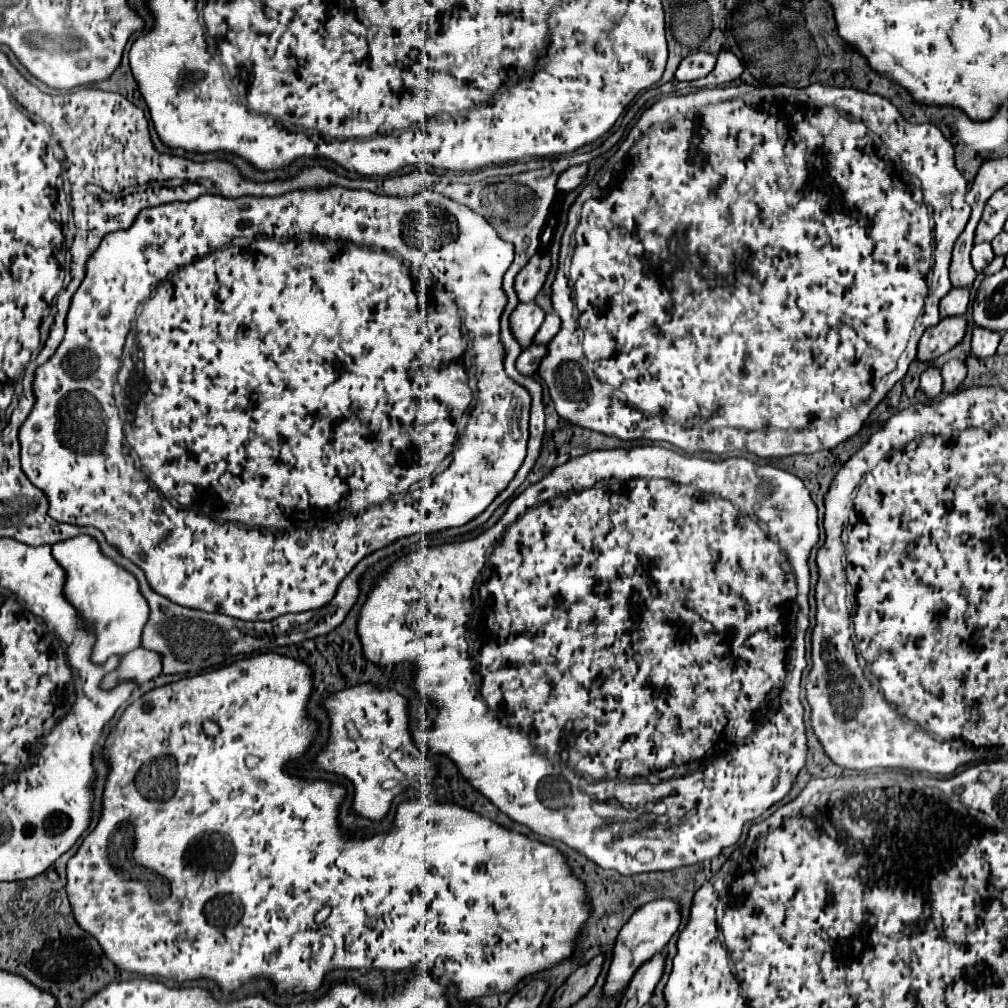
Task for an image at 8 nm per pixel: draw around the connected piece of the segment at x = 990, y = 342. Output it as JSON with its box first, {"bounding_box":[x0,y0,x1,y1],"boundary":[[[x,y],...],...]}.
{"bounding_box":[972,328,1000,358],"boundary":[[[974,328],[972,330],[972,356],[976,358],[988,358],[996,354],[1000,336],[996,332],[984,332],[984,328]]]}

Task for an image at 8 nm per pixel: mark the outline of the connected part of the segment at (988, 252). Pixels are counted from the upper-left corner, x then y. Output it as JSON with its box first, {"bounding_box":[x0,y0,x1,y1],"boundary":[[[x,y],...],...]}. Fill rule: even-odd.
{"bounding_box":[972,244,994,274],"boundary":[[[976,244],[972,248],[972,266],[974,270],[980,274],[984,272],[984,268],[994,260],[994,252],[992,252],[992,246],[990,244]]]}

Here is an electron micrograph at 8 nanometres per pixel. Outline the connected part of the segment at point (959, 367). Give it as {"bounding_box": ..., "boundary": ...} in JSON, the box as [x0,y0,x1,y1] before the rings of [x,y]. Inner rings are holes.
{"bounding_box":[942,360,966,394],"boundary":[[[948,360],[942,368],[942,380],[944,380],[942,392],[946,392],[946,394],[956,392],[964,378],[966,378],[966,364],[960,360]]]}

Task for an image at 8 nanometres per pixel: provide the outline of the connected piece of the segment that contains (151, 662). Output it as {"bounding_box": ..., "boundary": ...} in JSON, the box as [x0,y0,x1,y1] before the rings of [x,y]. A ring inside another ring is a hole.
{"bounding_box":[104,646,162,688],"boundary":[[[140,646],[122,658],[118,672],[104,678],[104,688],[112,688],[112,684],[118,684],[118,680],[124,678],[130,680],[136,678],[138,680],[136,684],[144,684],[160,676],[160,672],[162,672],[162,656],[154,650],[146,650]]]}

